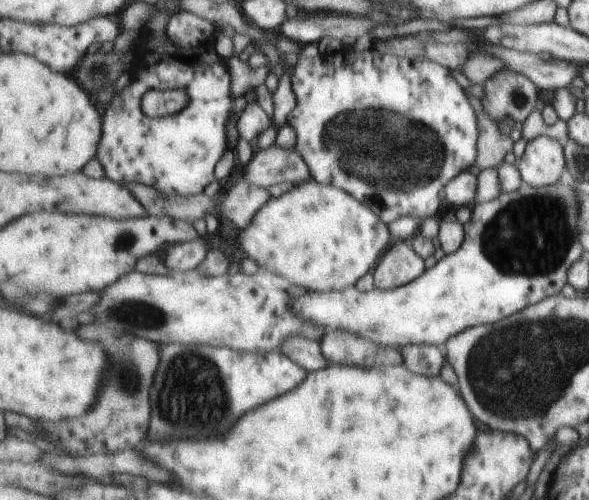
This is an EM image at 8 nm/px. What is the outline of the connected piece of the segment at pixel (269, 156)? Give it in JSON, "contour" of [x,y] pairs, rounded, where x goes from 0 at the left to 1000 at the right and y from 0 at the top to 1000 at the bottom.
{"contour":[[[469,288],[436,302],[423,332],[413,338],[413,356],[428,370],[457,376],[477,364],[511,370],[528,362],[526,336],[501,296],[474,296]]]}

